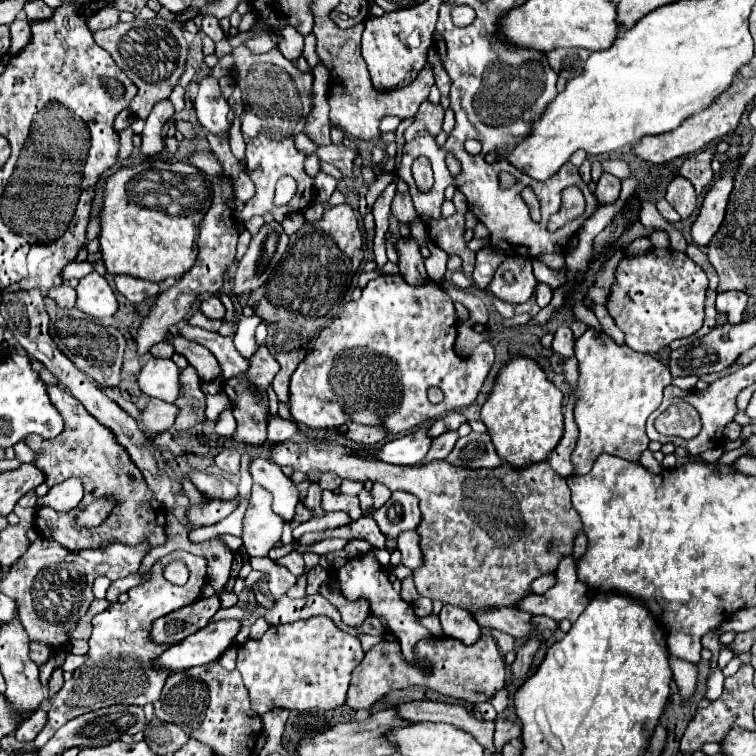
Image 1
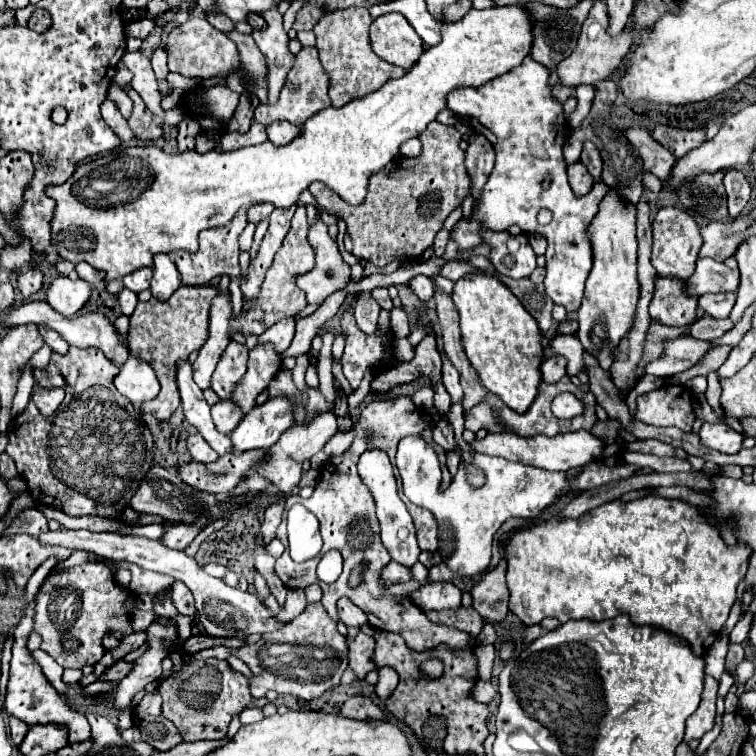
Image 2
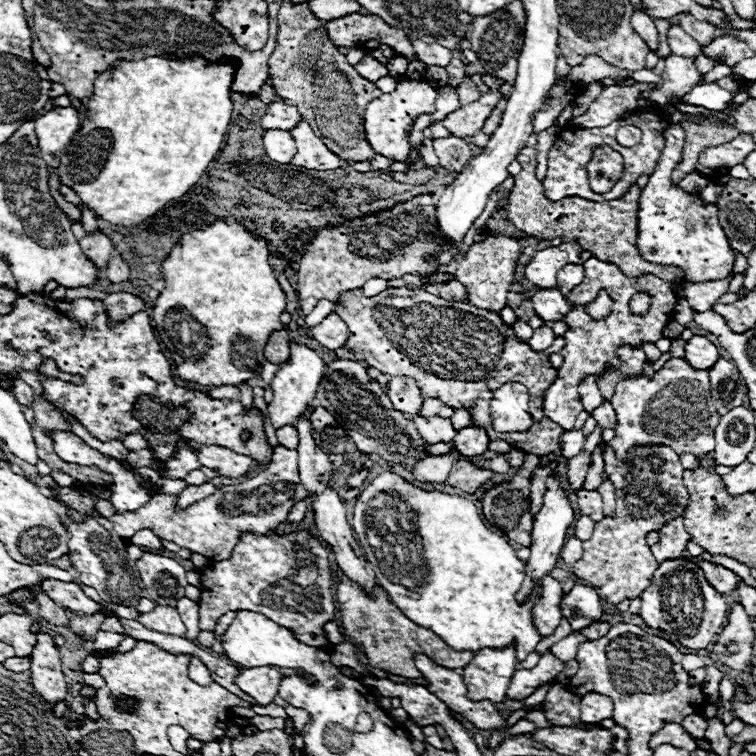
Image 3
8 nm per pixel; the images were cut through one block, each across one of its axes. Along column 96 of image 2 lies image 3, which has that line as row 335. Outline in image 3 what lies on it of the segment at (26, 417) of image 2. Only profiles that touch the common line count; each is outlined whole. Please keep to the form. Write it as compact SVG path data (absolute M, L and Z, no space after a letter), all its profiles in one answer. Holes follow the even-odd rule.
M386 288L370 298L364 296L364 290L348 290L340 294L340 298L334 302L334 312L340 314L344 322L348 322L350 334L346 348L350 348L362 360L366 360L368 366L380 370L386 376L396 376L396 374L410 376L418 382L426 398L438 398L450 408L468 408L472 414L472 422L484 426L488 430L490 440L496 438L506 440L510 446L524 450L526 454L542 456L552 452L560 456L558 438L562 434L562 428L544 416L542 404L536 404L542 400L546 388L556 380L556 368L552 368L546 354L534 352L526 342L516 342L514 330L506 326L496 312L480 310L466 302L448 302L426 290L412 290L412 288ZM504 382L520 382L530 392L532 426L528 428L528 432L500 434L492 428L490 414L484 412L488 410L488 400L492 398L492 390L498 390Z

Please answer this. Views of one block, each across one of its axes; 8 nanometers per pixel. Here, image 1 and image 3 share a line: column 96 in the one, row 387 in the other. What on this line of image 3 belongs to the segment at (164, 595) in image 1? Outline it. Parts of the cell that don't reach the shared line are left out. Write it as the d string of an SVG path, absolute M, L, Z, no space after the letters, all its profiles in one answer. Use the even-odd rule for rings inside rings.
M670 358L664 368L656 370L652 378L646 374L636 378L622 378L616 382L614 396L610 398L610 404L616 412L616 426L614 426L614 438L606 442L614 450L614 454L624 460L626 452L634 446L672 446L678 454L694 454L694 456L704 456L714 450L714 428L720 420L720 414L716 408L706 402L710 400L710 378L708 370L694 370L688 362L682 358Z

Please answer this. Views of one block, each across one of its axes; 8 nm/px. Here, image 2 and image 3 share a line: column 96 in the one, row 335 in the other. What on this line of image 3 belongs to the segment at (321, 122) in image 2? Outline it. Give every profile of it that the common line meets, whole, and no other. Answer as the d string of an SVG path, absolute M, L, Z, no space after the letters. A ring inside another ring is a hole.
M214 222L204 230L184 234L170 252L170 256L162 262L162 274L166 286L156 298L156 304L152 308L152 320L158 338L172 352L178 376L186 382L196 382L202 386L240 386L256 378L262 366L268 362L264 356L268 336L274 330L284 330L280 314L286 306L286 296L278 280L274 278L268 262L266 242L254 238L242 224Z

